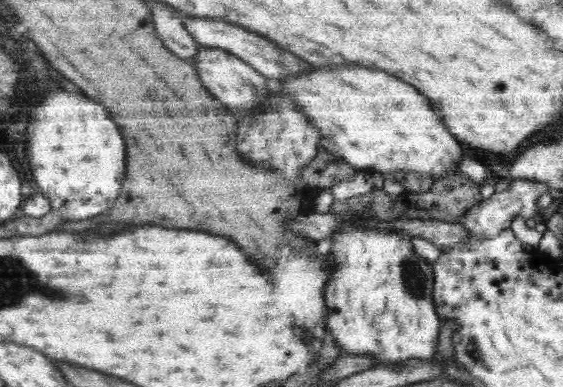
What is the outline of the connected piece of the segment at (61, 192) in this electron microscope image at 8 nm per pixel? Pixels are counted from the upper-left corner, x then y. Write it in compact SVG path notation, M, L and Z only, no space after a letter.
M52 88L32 110L30 126L26 130L26 162L30 164L32 180L50 203L66 221L82 221L106 212L118 198L122 180L126 174L126 146L118 132L118 126L110 120L106 108L94 100L82 98L76 92Z

